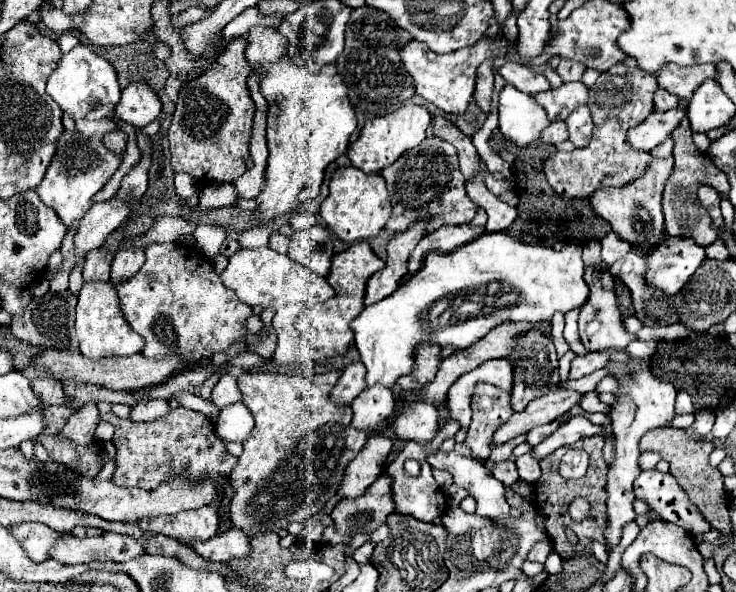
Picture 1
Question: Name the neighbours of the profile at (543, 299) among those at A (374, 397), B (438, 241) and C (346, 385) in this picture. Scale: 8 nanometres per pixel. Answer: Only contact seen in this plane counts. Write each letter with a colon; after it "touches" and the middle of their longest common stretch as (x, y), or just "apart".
A: touches (382, 386)
B: touches (448, 252)
C: touches (365, 373)

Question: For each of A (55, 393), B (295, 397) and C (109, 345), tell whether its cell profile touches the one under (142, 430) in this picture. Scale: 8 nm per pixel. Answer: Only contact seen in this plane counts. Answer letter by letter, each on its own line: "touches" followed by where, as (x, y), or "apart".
A: apart
B: touches (233, 468)
C: apart

